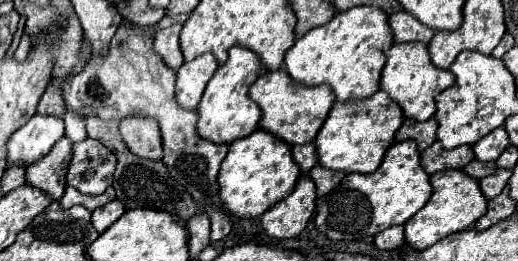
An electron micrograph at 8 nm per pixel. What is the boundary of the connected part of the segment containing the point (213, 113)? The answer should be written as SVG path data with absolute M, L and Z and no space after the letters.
M233 46L229 50L229 60L217 68L213 78L209 80L205 94L201 98L201 104L197 106L199 112L199 134L205 140L211 140L215 144L229 144L237 138L245 138L253 134L259 128L259 120L263 116L257 102L249 98L251 84L265 72L261 58L243 46Z

